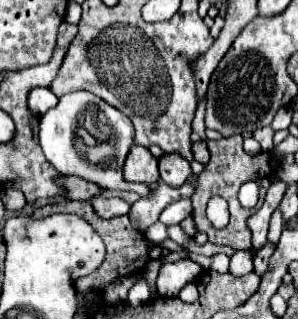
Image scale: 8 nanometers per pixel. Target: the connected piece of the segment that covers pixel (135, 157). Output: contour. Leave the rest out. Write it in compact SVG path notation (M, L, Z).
M133 146L127 154L123 174L125 174L127 182L143 182L143 184L151 186L159 180L157 158L149 152L149 148Z

